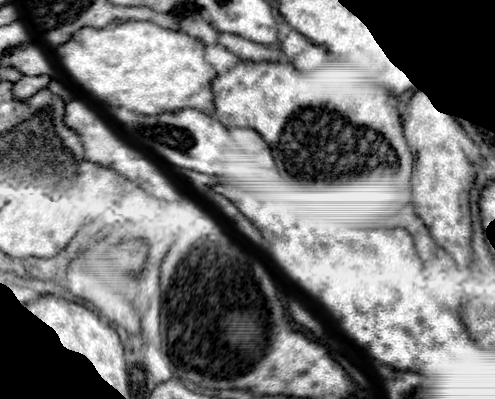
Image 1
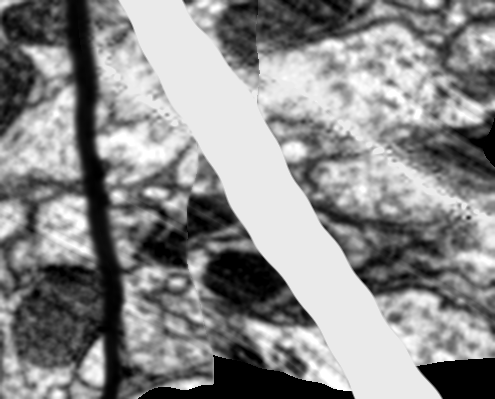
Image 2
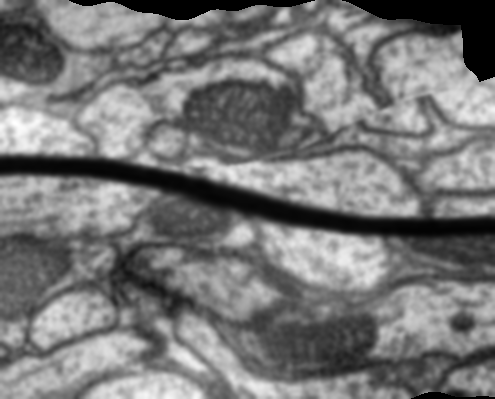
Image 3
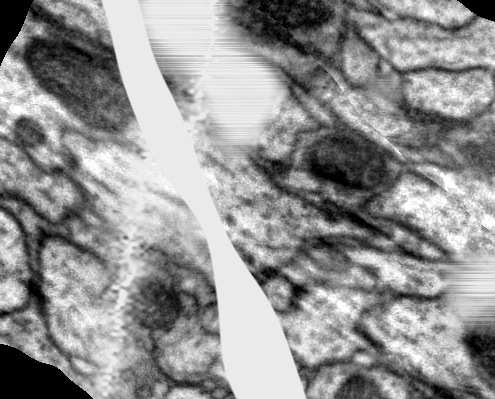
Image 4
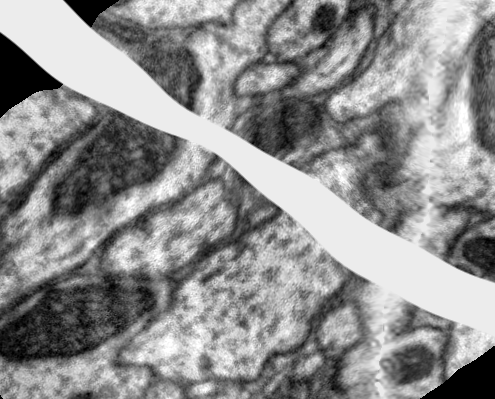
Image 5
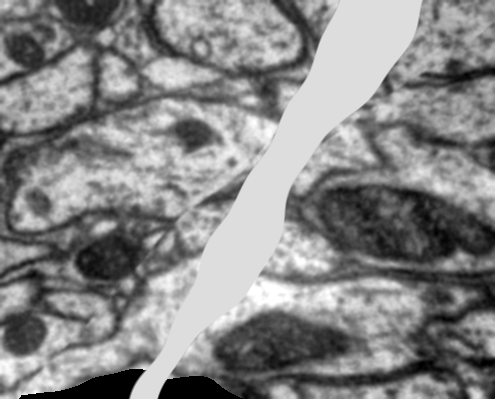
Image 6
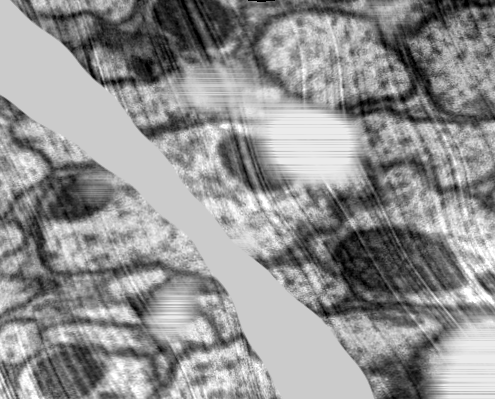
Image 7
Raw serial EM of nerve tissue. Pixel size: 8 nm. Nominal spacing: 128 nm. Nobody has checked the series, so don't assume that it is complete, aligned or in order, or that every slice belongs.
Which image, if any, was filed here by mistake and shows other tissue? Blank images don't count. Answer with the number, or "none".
none

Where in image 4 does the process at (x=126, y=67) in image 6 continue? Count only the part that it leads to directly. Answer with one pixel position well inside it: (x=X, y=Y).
(x=278, y=293)

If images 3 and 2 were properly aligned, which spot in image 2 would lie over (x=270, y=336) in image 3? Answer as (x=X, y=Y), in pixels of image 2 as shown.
(x=277, y=300)

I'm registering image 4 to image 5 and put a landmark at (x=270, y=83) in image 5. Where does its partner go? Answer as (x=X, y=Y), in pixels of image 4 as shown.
(x=372, y=95)

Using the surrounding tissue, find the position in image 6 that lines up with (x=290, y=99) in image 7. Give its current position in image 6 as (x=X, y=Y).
(x=183, y=71)

